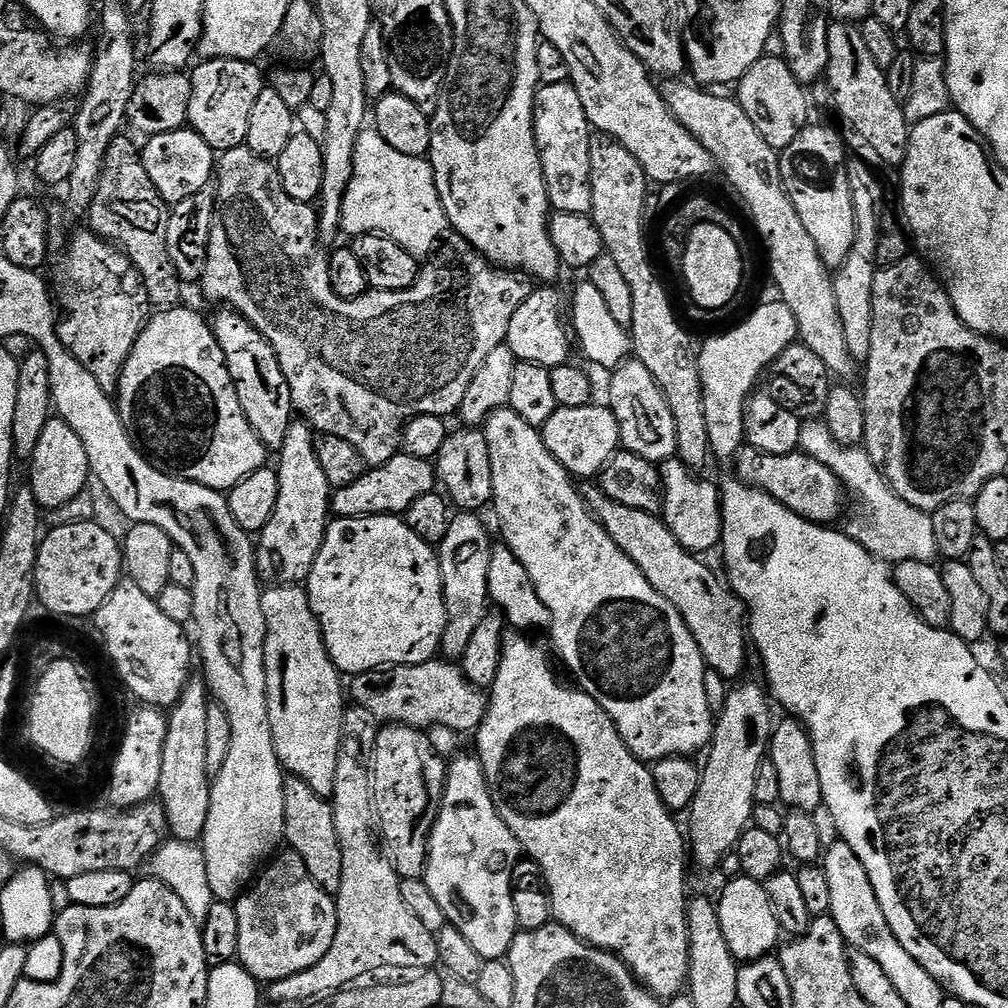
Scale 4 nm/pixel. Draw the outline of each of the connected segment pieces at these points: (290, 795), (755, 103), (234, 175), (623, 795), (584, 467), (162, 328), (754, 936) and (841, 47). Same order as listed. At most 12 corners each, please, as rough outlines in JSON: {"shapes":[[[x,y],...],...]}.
{"shapes":[[[284,781],[284,838],[330,894],[342,882],[332,805]],[[761,56],[736,90],[782,150],[809,127],[809,93],[784,59]],[[219,153],[202,289],[374,468],[534,290],[465,240],[334,294],[312,204]],[[527,635],[474,733],[555,923],[661,1001],[686,836]],[[557,408],[546,450],[573,478],[599,477],[621,447],[611,408]],[[149,319],[118,407],[149,463],[224,494],[270,452],[211,323]],[[727,881],[716,909],[737,962],[775,953],[782,933],[763,883]],[[849,21],[827,30],[833,105],[884,163],[903,165],[910,125]]]}

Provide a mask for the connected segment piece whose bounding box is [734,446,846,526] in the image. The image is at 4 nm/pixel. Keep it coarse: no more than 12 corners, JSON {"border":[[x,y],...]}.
{"border":[[744,446],[735,475],[811,524],[832,526],[846,493],[799,450]]}

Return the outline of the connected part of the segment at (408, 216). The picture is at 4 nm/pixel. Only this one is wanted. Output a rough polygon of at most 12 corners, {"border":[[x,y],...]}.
{"border":[[361,132],[340,227],[431,257],[450,228],[431,163]]}

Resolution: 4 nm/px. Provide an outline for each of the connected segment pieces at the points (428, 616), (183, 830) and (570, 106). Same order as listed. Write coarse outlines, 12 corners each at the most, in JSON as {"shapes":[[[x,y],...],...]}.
{"shapes":[[[399,515],[328,525],[306,581],[353,677],[440,652],[438,552]],[[203,675],[167,713],[158,803],[199,841],[210,814]],[[571,82],[536,94],[548,203],[589,215],[590,138]]]}

